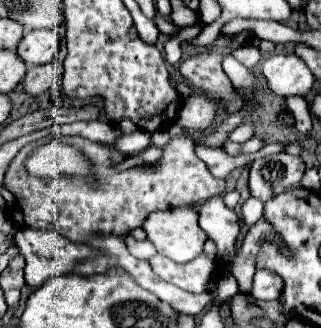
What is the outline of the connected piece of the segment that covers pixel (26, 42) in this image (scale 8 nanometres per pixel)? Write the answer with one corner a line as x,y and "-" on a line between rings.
31,30
19,42
17,56
29,66
39,66
51,62
57,54
57,48
59,42
51,30

